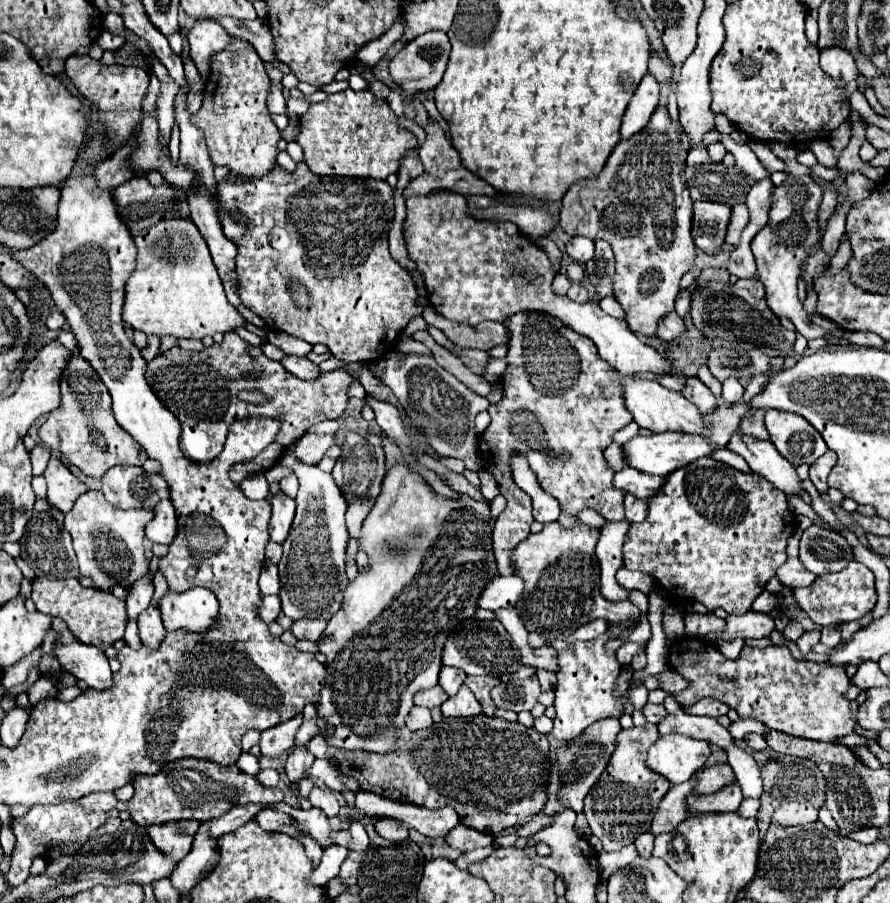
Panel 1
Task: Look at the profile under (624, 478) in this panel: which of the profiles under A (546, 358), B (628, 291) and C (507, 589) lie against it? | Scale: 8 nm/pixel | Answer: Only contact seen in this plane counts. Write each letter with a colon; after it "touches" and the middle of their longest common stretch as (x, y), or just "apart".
A: touches (614, 486)
B: apart
C: apart

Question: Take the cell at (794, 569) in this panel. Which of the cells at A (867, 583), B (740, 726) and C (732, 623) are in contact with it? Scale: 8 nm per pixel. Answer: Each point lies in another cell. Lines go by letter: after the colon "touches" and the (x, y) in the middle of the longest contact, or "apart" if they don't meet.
A: touches (805, 586)
B: apart
C: apart

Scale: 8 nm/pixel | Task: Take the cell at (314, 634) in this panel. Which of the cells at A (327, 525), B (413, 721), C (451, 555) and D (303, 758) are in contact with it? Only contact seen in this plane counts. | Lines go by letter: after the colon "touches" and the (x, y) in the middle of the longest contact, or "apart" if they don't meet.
A: touches (311, 618)
B: apart
C: touches (322, 632)
D: apart

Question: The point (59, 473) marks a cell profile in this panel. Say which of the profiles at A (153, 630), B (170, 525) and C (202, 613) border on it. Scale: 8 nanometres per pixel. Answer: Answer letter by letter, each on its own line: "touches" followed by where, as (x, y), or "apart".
A: apart
B: apart
C: apart

